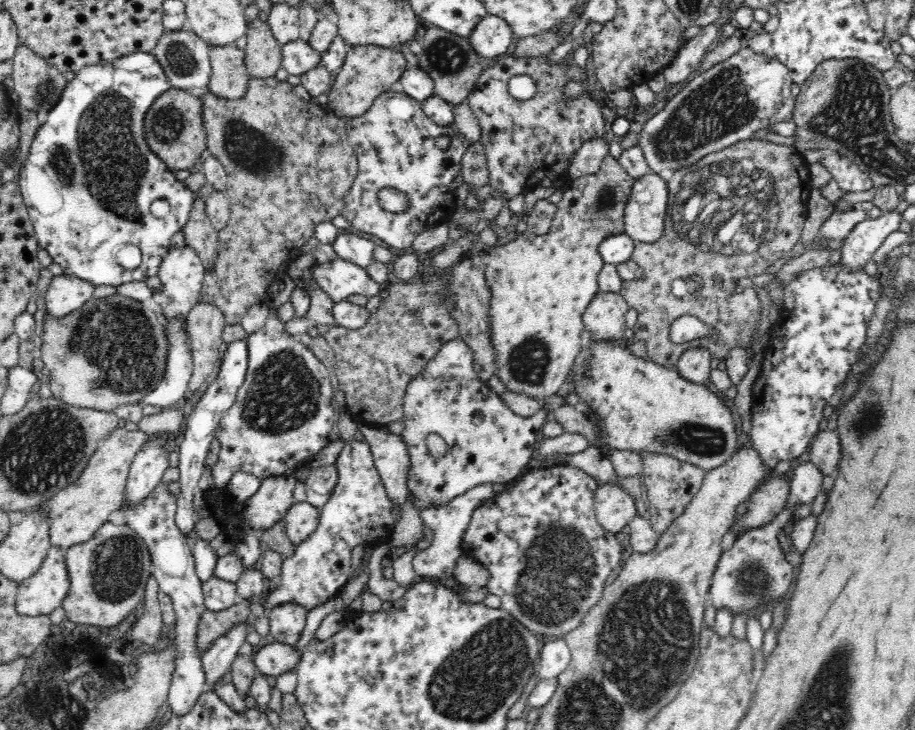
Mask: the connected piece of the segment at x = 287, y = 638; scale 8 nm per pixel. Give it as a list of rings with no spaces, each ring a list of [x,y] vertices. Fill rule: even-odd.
[[[296,603],[275,606],[267,615],[269,633],[282,644],[294,645],[302,636],[307,608]]]

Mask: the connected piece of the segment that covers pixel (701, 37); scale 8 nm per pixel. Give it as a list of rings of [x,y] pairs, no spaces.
[[[714,23],[700,29],[697,36],[688,40],[687,44],[670,60],[668,66],[662,68],[666,83],[678,84],[688,80],[688,76],[694,72],[718,40],[718,29]]]

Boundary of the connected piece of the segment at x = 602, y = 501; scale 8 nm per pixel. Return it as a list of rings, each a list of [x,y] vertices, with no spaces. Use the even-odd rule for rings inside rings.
[[[603,484],[595,490],[595,516],[599,526],[616,534],[637,516],[634,499],[618,485]]]

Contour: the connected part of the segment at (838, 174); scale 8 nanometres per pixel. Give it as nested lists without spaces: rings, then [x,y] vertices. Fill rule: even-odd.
[[[827,153],[822,163],[830,171],[832,179],[844,193],[864,192],[864,190],[870,190],[874,187],[865,172],[860,171],[854,163],[840,154]]]

